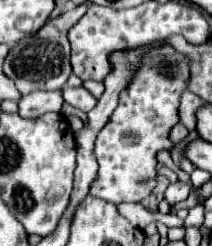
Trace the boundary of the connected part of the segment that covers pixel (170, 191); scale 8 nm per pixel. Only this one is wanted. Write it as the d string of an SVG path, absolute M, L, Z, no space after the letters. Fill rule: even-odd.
M182 181L168 185L168 189L166 189L166 193L164 193L164 197L166 197L166 201L168 201L170 205L172 205L172 203L178 203L178 201L184 201L188 195L190 195L190 185L186 185L186 183L182 183Z

